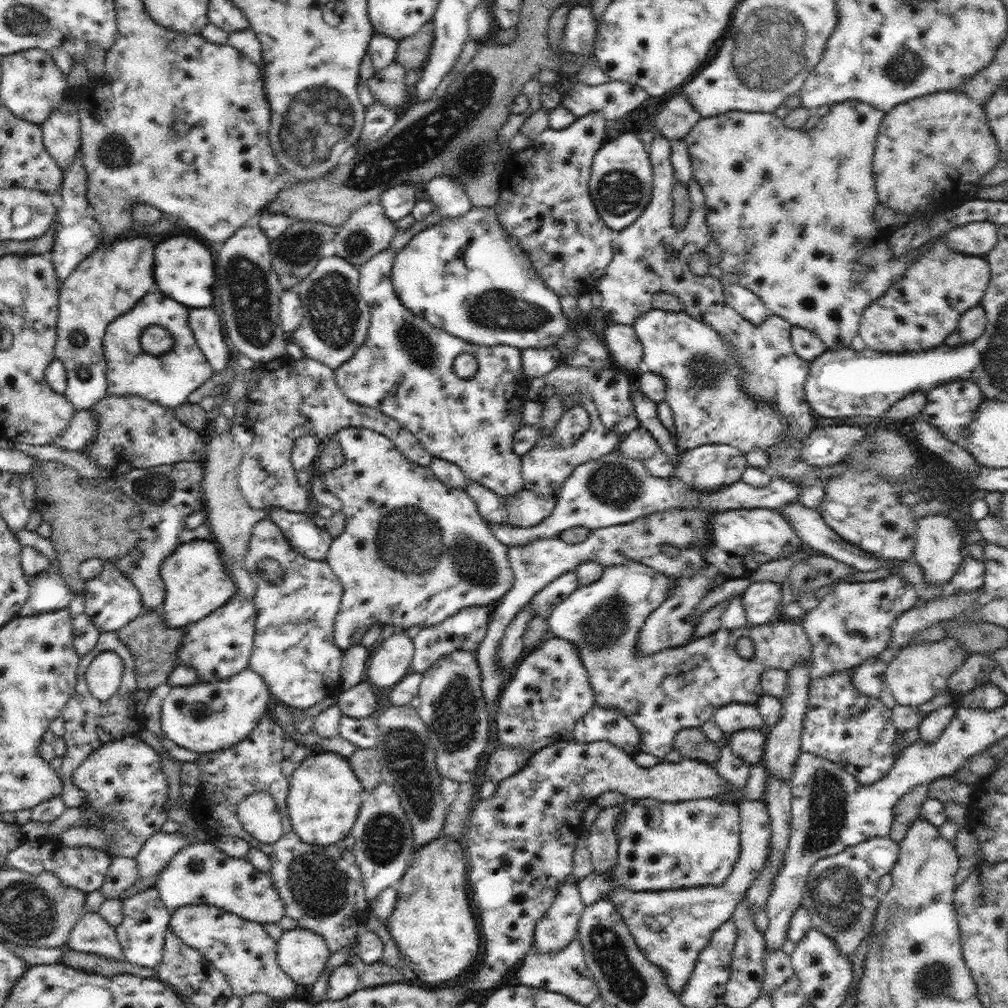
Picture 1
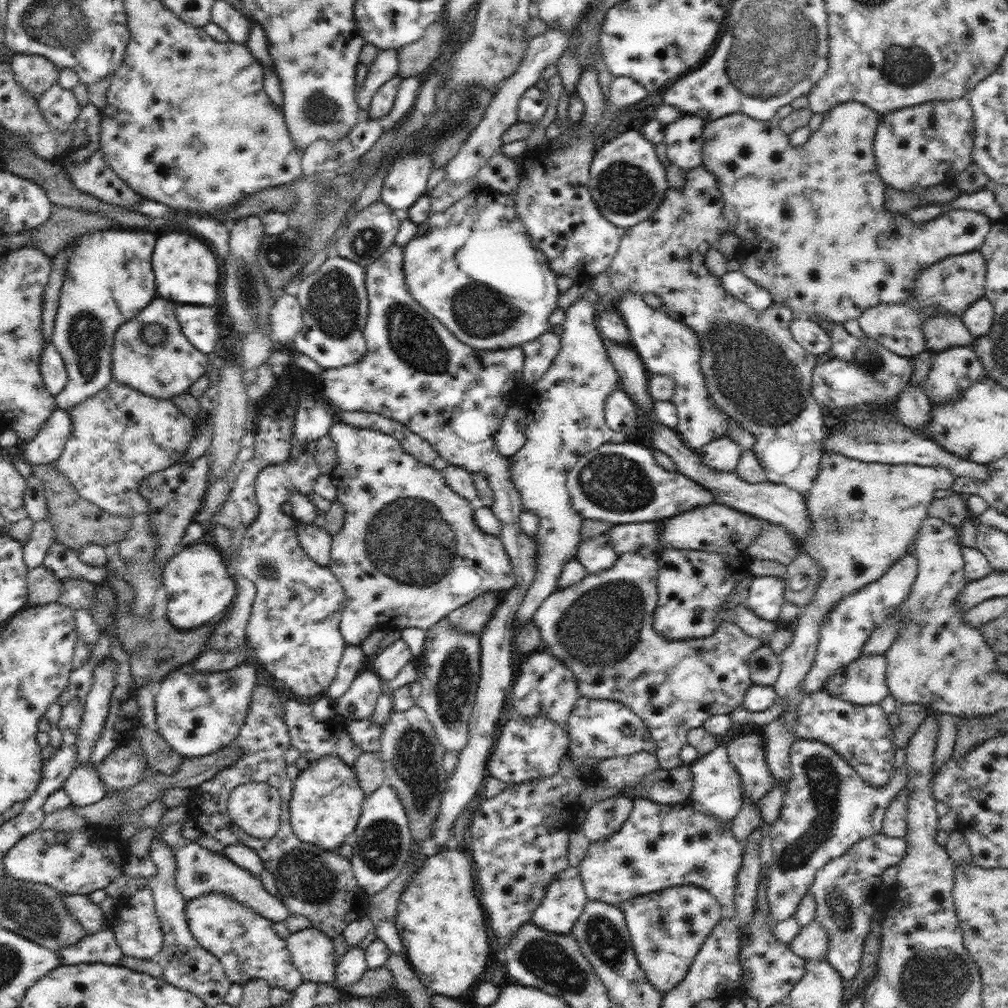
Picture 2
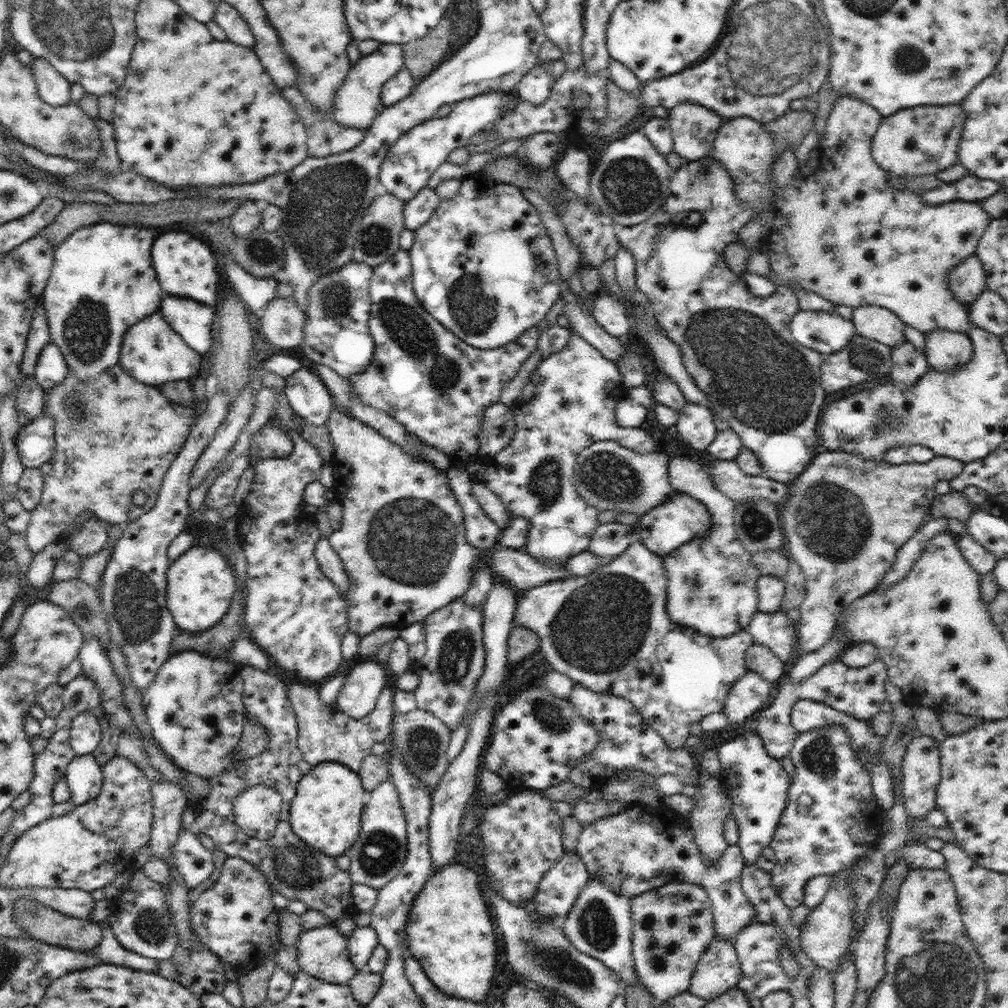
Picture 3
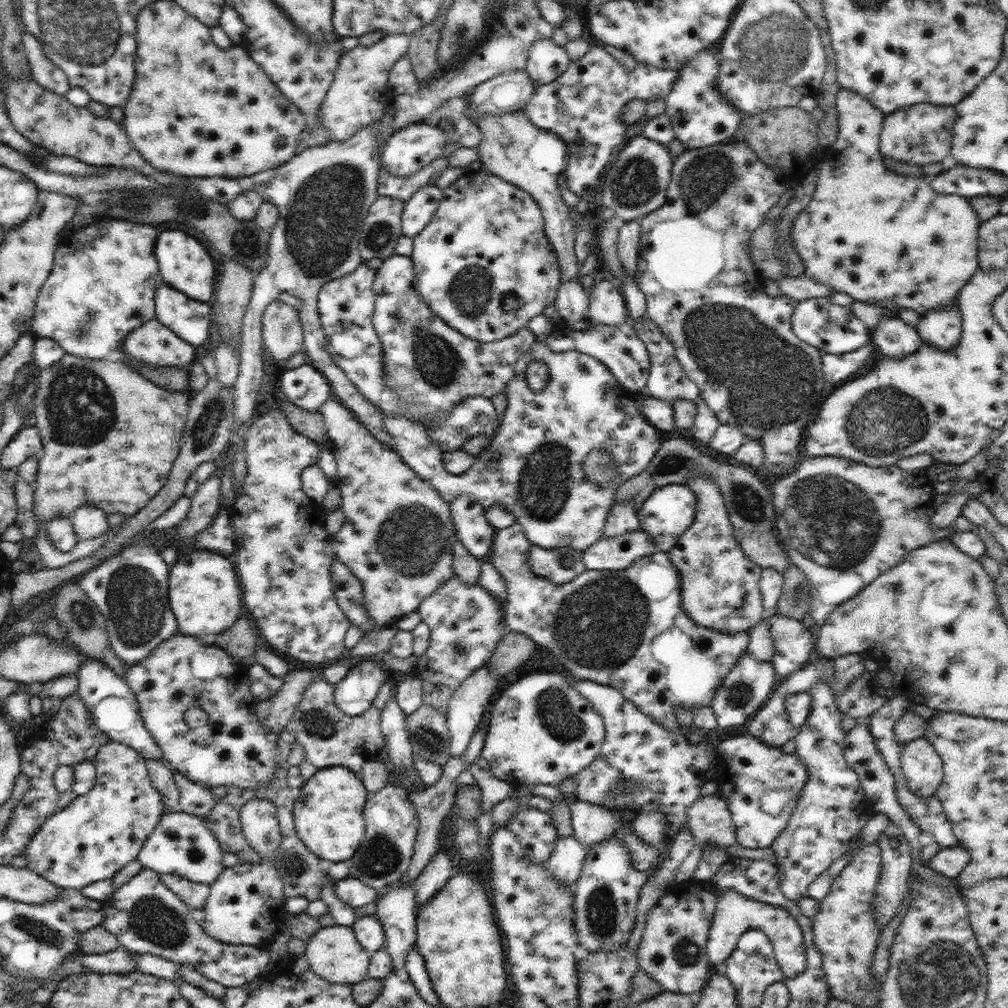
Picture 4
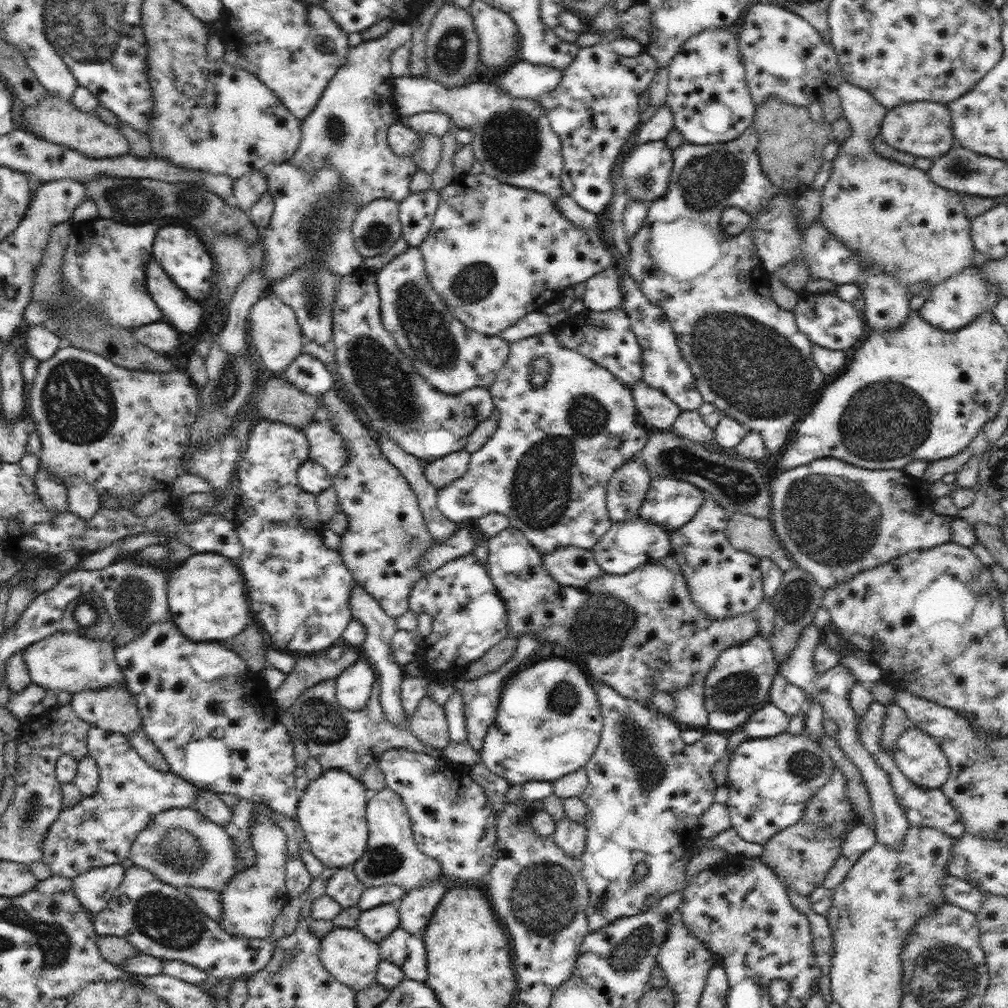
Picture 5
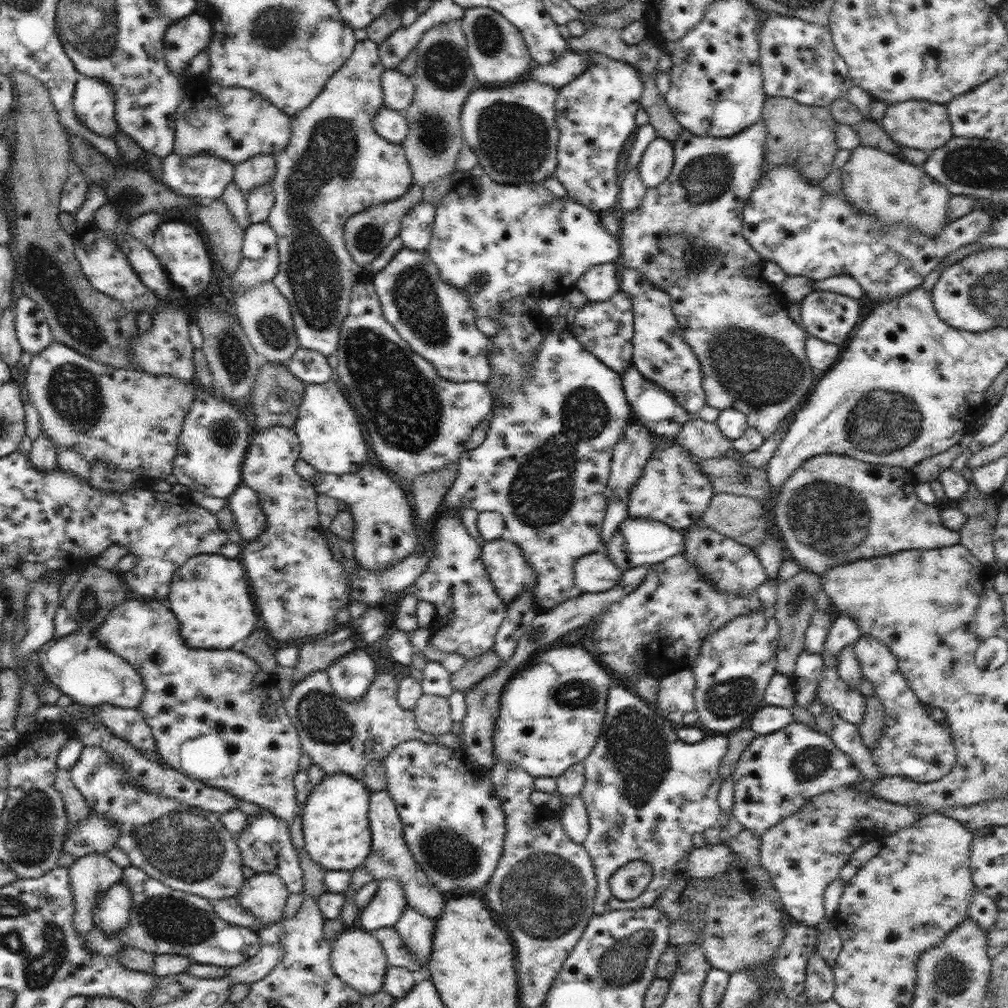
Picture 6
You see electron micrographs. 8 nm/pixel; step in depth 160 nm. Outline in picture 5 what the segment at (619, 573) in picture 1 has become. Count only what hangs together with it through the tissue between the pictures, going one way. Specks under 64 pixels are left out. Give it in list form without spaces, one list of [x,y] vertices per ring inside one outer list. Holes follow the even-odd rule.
[[[508,527],[488,539],[488,574],[502,597],[507,610],[507,636],[519,639],[527,632],[537,634],[541,640],[556,642],[564,648],[576,646],[576,662],[584,664],[595,683],[603,683],[616,690],[624,698],[632,698],[650,704],[650,696],[656,691],[674,694],[686,685],[699,687],[708,672],[730,646],[750,640],[759,632],[754,612],[730,618],[708,618],[690,598],[687,582],[678,561],[666,556],[661,561],[638,566],[628,574],[603,572],[586,586],[574,588],[558,584],[542,566],[543,557],[531,546],[524,533]],[[680,640],[680,660],[670,660],[668,646]]]

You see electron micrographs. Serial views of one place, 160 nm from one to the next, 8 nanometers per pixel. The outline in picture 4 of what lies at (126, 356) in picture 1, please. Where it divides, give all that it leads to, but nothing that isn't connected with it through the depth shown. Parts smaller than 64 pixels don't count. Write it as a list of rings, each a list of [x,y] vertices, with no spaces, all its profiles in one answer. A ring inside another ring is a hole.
[[[156,317],[129,332],[122,347],[127,356],[151,366],[180,366],[188,370],[188,366],[195,361],[196,357],[196,347],[182,340]]]

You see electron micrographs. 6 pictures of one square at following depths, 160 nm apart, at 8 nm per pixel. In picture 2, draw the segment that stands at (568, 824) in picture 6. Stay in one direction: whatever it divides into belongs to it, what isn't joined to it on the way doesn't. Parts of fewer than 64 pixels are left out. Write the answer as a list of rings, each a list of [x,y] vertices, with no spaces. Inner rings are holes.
[[[569,864],[548,886],[542,903],[532,914],[532,923],[548,933],[571,935],[586,903],[588,896],[579,867]]]

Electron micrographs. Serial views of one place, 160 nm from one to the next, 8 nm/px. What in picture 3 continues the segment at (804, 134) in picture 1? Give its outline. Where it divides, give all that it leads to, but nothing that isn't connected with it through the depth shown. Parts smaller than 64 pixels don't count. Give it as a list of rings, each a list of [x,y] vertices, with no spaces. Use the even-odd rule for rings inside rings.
[[[844,95],[835,100],[832,110],[830,111],[824,134],[819,140],[818,146],[813,149],[809,155],[809,160],[803,165],[799,164],[792,180],[783,187],[779,188],[779,193],[775,201],[767,203],[767,198],[771,198],[777,190],[777,184],[773,179],[773,166],[775,165],[775,138],[764,127],[763,123],[758,122],[750,117],[736,117],[724,120],[718,134],[714,139],[711,155],[722,163],[722,166],[730,173],[733,178],[734,190],[737,199],[742,203],[754,205],[760,209],[757,217],[763,222],[760,250],[765,251],[771,264],[771,274],[776,276],[774,282],[776,284],[783,283],[788,287],[799,286],[808,292],[815,292],[818,296],[822,296],[826,300],[836,304],[849,306],[850,308],[858,308],[862,305],[878,305],[886,307],[892,311],[902,322],[908,326],[913,326],[916,330],[923,333],[932,332],[938,328],[953,330],[954,332],[962,332],[967,334],[971,327],[968,305],[958,302],[954,293],[949,289],[947,276],[954,267],[957,267],[965,258],[975,254],[980,237],[984,234],[986,227],[990,224],[991,216],[981,207],[979,202],[971,203],[964,201],[944,202],[938,205],[926,205],[920,194],[913,189],[894,189],[887,179],[887,172],[875,161],[872,154],[872,141],[875,132],[880,126],[883,116],[871,104],[864,102],[853,96]]]

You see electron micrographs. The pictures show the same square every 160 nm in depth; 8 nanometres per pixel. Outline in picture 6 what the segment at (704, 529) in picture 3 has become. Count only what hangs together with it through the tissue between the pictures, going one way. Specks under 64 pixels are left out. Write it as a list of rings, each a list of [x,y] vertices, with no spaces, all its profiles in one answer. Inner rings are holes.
[[[678,443],[653,449],[644,467],[642,477],[630,489],[627,502],[630,516],[663,522],[676,530],[687,530],[706,512],[714,496],[710,478],[706,477],[697,464],[698,459]]]

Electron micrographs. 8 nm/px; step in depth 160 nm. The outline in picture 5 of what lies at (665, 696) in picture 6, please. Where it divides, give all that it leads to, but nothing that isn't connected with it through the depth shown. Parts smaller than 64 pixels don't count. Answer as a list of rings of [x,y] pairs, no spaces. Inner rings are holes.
[[[695,685],[680,687],[674,691],[672,696],[677,707],[670,716],[678,726],[684,728],[682,724],[686,724],[686,726],[696,728],[708,724],[709,714],[699,687],[695,687]]]

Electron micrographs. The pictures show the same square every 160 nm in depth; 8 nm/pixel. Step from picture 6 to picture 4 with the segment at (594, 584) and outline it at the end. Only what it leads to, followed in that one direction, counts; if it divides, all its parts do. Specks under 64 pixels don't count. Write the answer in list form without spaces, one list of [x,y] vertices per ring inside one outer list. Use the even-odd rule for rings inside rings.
[[[533,545],[528,552],[528,564],[538,577],[559,585],[569,583],[587,569],[583,552],[568,546],[544,549]]]

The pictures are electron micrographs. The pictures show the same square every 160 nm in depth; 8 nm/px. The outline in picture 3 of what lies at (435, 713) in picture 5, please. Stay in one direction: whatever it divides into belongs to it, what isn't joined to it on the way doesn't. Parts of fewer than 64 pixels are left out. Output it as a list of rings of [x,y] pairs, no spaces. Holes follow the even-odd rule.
[[[416,708],[406,714],[398,713],[393,716],[389,751],[395,749],[401,752],[401,759],[409,766],[410,772],[433,793],[451,763],[446,756],[451,734],[452,731],[434,714]]]

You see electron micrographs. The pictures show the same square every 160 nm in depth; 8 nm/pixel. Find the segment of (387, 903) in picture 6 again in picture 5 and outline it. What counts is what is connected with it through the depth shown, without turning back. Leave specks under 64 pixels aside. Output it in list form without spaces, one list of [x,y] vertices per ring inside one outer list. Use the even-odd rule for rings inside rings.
[[[382,904],[362,911],[357,930],[372,942],[379,943],[399,928],[399,913],[392,904]]]

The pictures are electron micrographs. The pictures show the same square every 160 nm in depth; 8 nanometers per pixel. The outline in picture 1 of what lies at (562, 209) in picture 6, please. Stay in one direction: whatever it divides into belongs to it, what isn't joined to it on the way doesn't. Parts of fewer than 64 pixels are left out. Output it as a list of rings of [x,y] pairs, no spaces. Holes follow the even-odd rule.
[[[498,206],[494,207],[472,207],[468,213],[459,216],[458,218],[445,218],[432,226],[426,226],[424,229],[418,231],[411,239],[410,242],[405,244],[402,250],[395,254],[395,261],[392,267],[392,282],[394,285],[394,292],[398,295],[400,302],[409,308],[416,316],[425,318],[432,326],[440,328],[453,334],[455,337],[463,338],[464,341],[469,342],[471,345],[510,345],[516,348],[546,348],[552,346],[560,340],[561,336],[566,334],[568,328],[572,328],[572,321],[565,317],[563,313],[560,299],[555,292],[552,292],[546,283],[537,275],[533,269],[533,264],[528,254],[520,248],[518,240],[512,238],[510,234],[506,234],[500,226],[497,217]]]

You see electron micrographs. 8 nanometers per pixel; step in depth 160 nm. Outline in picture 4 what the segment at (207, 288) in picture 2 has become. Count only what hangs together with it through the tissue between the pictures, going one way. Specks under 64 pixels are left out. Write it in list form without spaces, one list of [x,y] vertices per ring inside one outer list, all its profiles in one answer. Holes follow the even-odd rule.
[[[166,230],[160,232],[158,240],[156,240],[156,248],[154,248],[160,274],[164,278],[164,282],[168,282],[170,286],[174,286],[176,290],[184,292],[186,296],[197,301],[208,302],[214,294],[214,283],[217,278],[216,266],[214,260],[208,253],[208,246],[204,248],[196,238],[188,236],[186,232],[180,230]]]

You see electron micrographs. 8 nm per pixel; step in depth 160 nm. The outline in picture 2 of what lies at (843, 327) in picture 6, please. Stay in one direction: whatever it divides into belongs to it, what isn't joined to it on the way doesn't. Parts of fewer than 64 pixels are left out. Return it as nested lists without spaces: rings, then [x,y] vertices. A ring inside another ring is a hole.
[[[794,317],[789,329],[794,340],[810,354],[821,355],[831,349],[831,338],[828,331],[823,329],[816,320]]]

